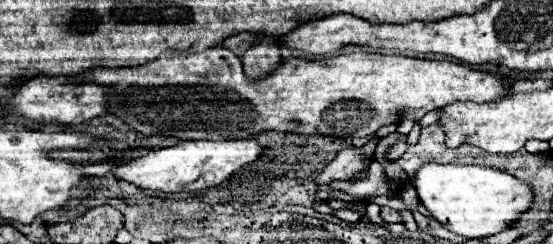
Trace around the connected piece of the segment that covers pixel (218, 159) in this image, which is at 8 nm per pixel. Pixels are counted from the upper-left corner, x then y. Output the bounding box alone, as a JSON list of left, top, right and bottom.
[113,139,261,193]

